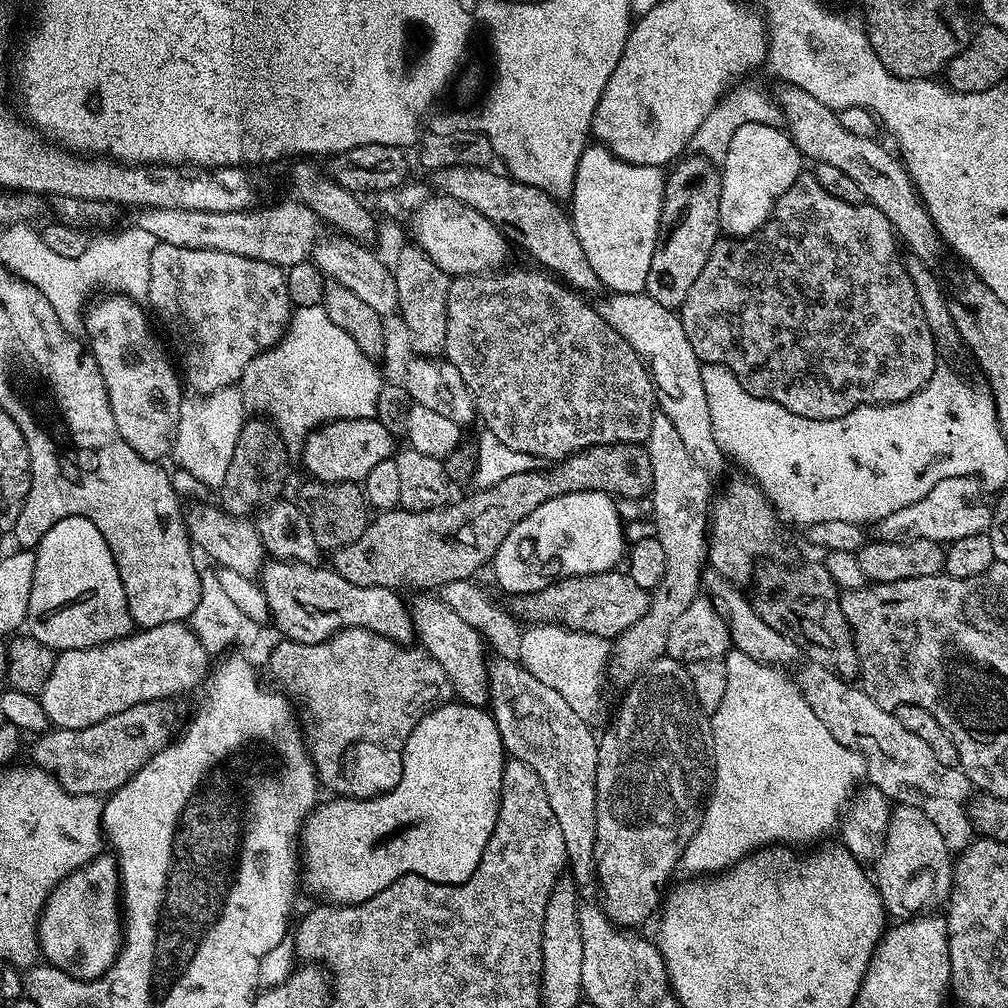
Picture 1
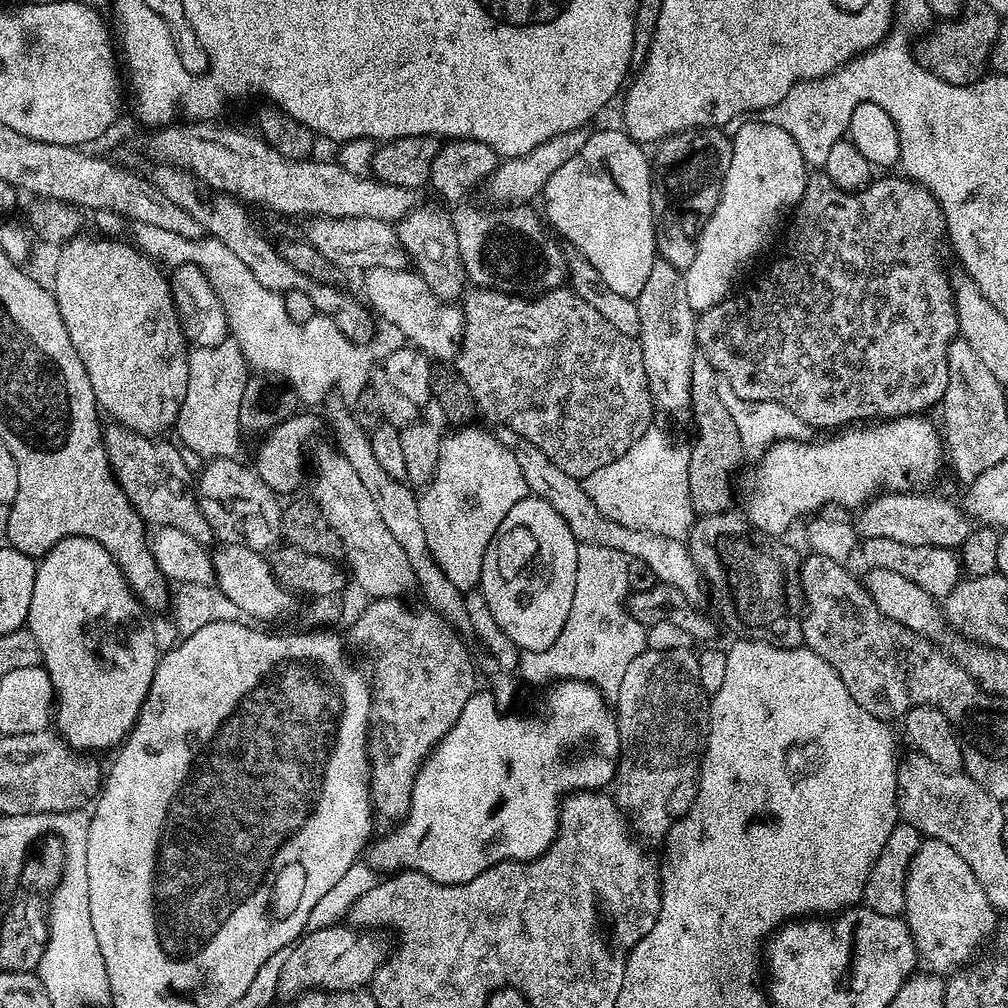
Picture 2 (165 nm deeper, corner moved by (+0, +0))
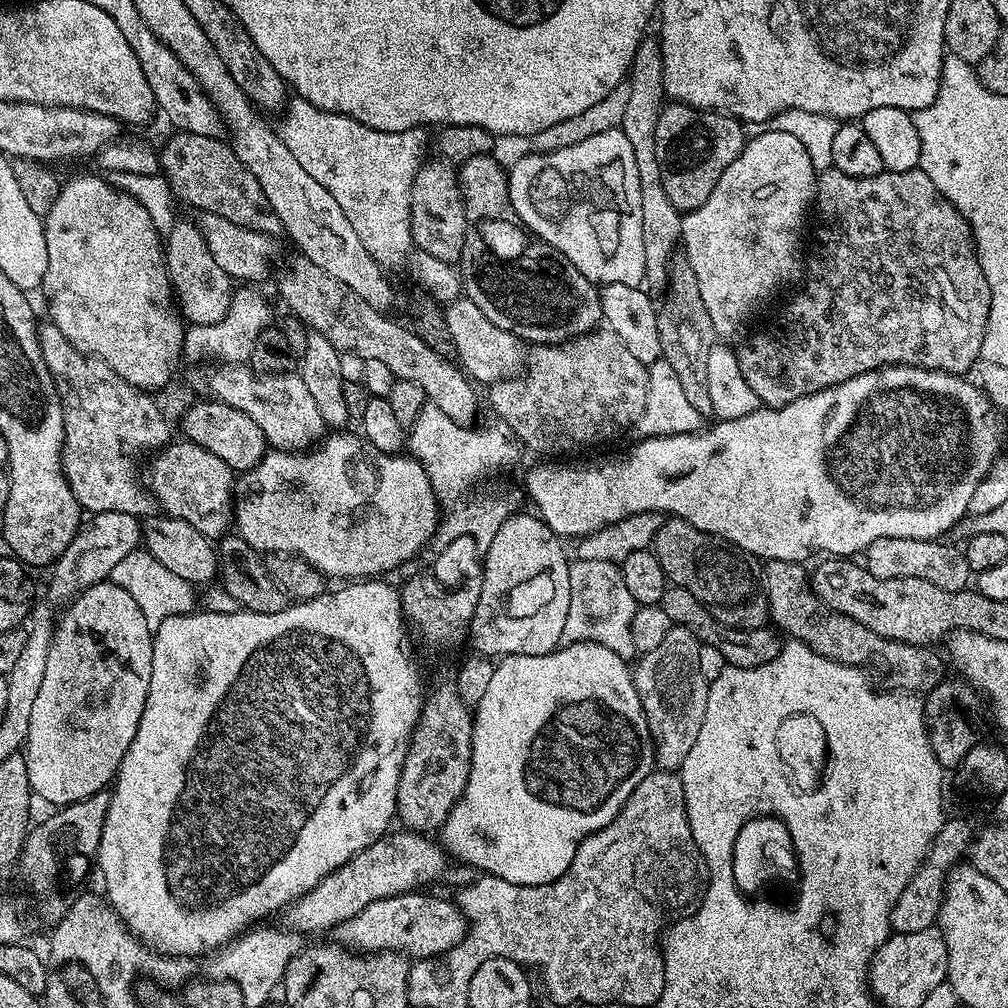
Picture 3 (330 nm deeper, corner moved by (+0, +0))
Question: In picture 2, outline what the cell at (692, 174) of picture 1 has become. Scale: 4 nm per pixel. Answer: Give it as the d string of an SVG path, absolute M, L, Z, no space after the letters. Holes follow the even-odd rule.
M691 128L688 132L669 136L656 150L656 156L654 152L650 160L652 166L652 223L656 225L656 251L659 259L683 270L690 266L690 262L694 262L696 239L700 236L705 219L710 214L714 214L714 206L718 206L720 201L726 170L730 166L732 157L732 142L728 133L720 128Z

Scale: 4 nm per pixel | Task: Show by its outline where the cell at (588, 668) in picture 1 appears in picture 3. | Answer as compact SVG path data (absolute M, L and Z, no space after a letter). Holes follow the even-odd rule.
M573 559L568 566L570 574L570 610L566 614L566 626L562 626L564 644L594 642L614 650L623 660L631 661L637 655L634 637L630 634L630 622L638 607L634 594L626 587L619 564L610 562L586 562Z

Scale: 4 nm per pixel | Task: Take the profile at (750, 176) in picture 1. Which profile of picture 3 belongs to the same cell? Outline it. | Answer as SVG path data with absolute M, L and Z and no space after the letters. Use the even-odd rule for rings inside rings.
M781 132L758 134L751 137L745 143L742 154L738 158L734 158L734 162L730 162L730 166L726 166L726 174L722 174L722 178L718 178L718 186L714 186L714 190L710 190L710 198L706 198L706 202L702 202L702 206L698 206L698 210L683 213L682 234L680 235L682 252L698 277L698 290L702 290L702 302L706 302L706 314L710 314L710 322L714 322L717 337L728 338L724 336L734 335L775 294L776 287L788 284L791 280L798 279L797 281L799 281L801 279L800 235L804 232L804 219L807 216L809 219L810 209L813 207L816 197L817 175L817 170L810 162L810 154L806 154L806 146L802 146L802 142L798 142L798 138L794 138L794 134L782 134Z

